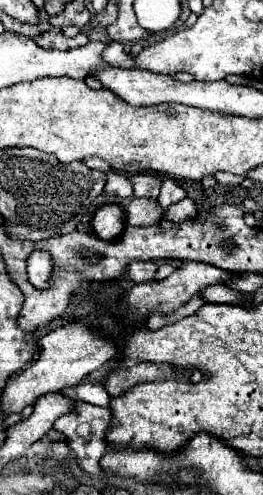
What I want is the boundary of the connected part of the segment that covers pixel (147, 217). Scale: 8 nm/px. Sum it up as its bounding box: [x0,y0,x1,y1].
[126,198,164,226]

